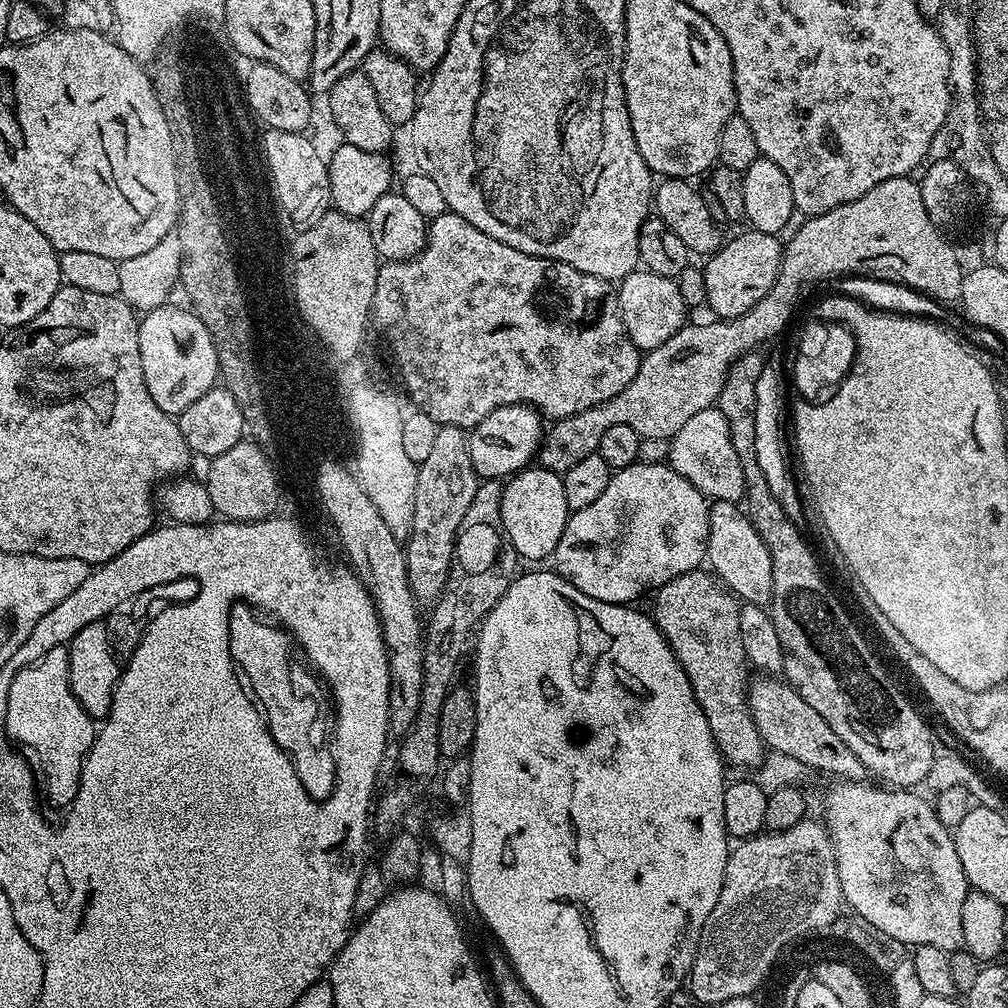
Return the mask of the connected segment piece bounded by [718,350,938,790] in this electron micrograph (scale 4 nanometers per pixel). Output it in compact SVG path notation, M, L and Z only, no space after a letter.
M753 350L739 356L728 371L726 382L722 386L722 394L718 407L726 414L726 422L730 426L730 438L734 442L734 450L738 454L738 462L742 462L744 475L744 499L749 522L758 530L762 542L766 542L766 550L770 550L770 562L774 570L774 586L770 615L774 622L774 630L778 630L778 642L782 642L784 655L783 679L799 694L817 714L826 718L826 726L850 746L853 754L862 762L869 773L877 776L877 781L896 790L912 790L923 785L930 773L932 761L938 755L938 748L932 745L932 732L920 712L900 693L900 688L888 677L886 669L880 665L878 657L872 653L870 645L864 641L862 633L856 629L854 621L848 617L840 600L828 589L824 576L820 573L820 564L812 553L810 545L804 541L798 524L786 516L774 498L762 469L758 466L755 453L755 402L757 401L758 376L762 373L765 357Z

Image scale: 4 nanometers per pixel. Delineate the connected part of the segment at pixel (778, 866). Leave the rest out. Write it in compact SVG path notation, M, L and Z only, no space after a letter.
M805 818L790 826L790 830L765 831L739 841L728 853L722 894L718 894L718 903L714 910L710 910L710 918L706 918L706 926L696 947L690 973L693 998L700 1004L719 1006L752 989L760 982L776 949L791 937L806 934L814 930L814 926L824 925L836 910L841 893L836 856L832 853L832 837L819 819Z

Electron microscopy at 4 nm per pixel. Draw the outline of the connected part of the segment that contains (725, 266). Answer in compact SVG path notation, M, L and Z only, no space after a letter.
M747 230L732 241L721 243L718 251L707 257L703 265L707 304L714 314L726 320L749 312L758 301L766 298L766 290L774 286L780 263L784 257L784 244L780 236Z

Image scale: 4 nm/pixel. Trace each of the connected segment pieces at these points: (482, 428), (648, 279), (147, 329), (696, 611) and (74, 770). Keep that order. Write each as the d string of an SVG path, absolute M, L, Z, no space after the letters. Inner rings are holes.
M507 404L486 414L486 418L482 418L482 422L471 429L468 438L470 462L477 477L495 480L511 478L523 472L537 459L545 431L545 421L530 404Z
M637 270L619 281L618 306L620 317L626 326L626 334L641 350L661 348L677 330L686 323L686 307L679 293L677 281L671 276Z
M168 302L161 308L150 309L143 313L140 320L140 329L138 330L138 350L142 354L142 374L146 378L146 390L150 390L150 398L154 398L154 402L158 402L158 406L173 418L179 417L182 410L186 410L186 406L190 406L190 402L198 402L198 398L202 398L202 394L206 394L210 389L217 387L218 377L220 374L220 363L218 362L218 354L216 353L216 341L212 339L210 330L200 319L196 317L195 312L187 307L175 308L174 303Z
M708 570L687 572L661 588L655 589L656 601L650 607L650 615L655 620L658 630L666 638L670 650L678 658L682 670L686 670L686 678L690 678L690 686L694 690L694 698L698 698L698 706L706 714L706 722L710 722L710 730L716 739L720 755L729 765L736 768L755 770L764 762L766 745L754 726L754 718L748 709L748 685L750 683L749 665L742 650L742 633L738 627L741 605L715 575Z
M67 647L42 654L42 658L14 674L6 702L6 730L13 745L21 744L32 751L31 759L34 764L36 759L38 780L43 795L48 795L49 806L67 809L76 801L84 761L98 735L97 725L71 689Z

